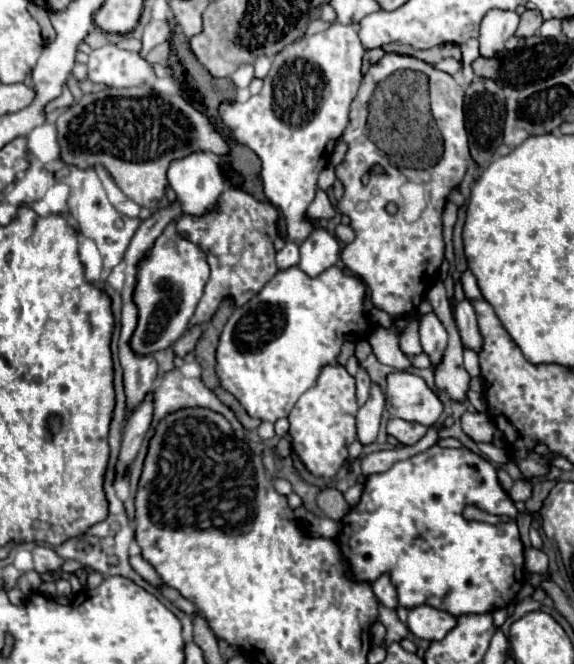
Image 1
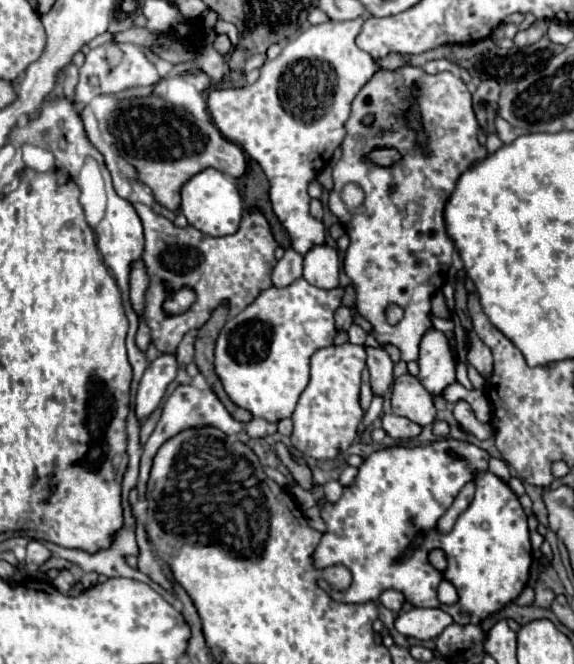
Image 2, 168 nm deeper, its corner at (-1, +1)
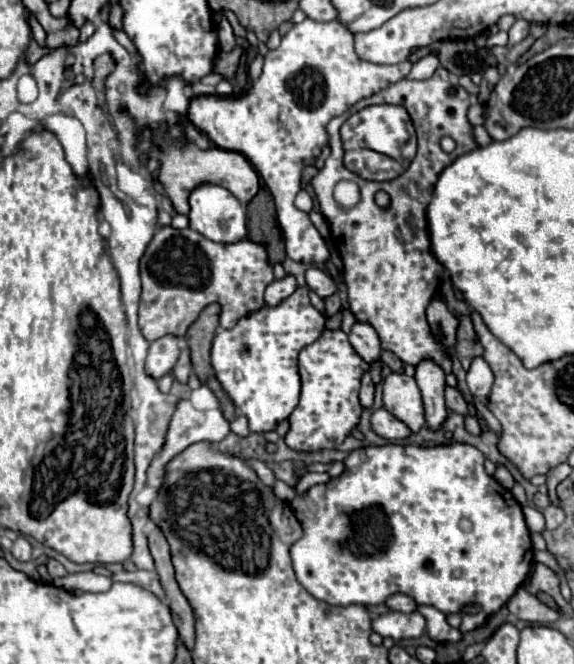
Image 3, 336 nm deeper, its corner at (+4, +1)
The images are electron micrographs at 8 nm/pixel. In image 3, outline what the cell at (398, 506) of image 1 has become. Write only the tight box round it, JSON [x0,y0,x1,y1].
[290,443,532,633]

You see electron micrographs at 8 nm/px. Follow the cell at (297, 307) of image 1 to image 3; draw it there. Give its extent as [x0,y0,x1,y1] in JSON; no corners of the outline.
[212,287,326,433]

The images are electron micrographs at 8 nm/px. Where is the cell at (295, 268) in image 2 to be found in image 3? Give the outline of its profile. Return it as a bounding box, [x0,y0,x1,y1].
[264,275,296,305]

